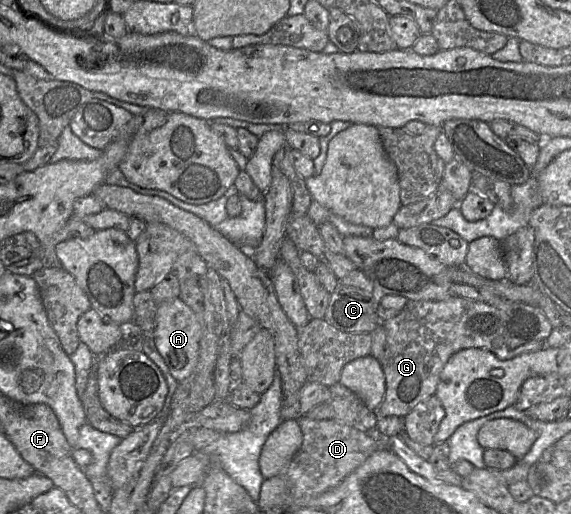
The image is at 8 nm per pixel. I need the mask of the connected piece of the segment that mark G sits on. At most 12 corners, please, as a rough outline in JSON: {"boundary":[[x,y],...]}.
{"boundary":[[409,300],[384,322],[380,416],[435,395],[456,352],[538,351],[503,339],[493,305]]}

